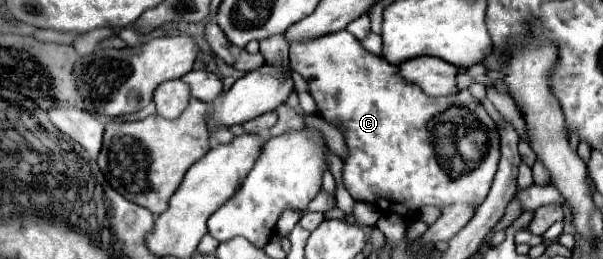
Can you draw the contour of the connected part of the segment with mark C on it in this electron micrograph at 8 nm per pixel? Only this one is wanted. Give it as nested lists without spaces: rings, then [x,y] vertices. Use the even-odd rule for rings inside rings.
[[[349,31],[331,33],[327,37],[319,37],[309,43],[295,43],[289,47],[289,65],[293,71],[297,71],[309,85],[309,93],[315,99],[317,115],[327,121],[329,125],[337,127],[347,143],[347,157],[343,159],[343,183],[351,197],[355,201],[371,203],[387,213],[397,213],[408,219],[417,215],[421,207],[437,207],[439,209],[455,203],[467,203],[467,205],[481,205],[481,201],[487,197],[489,191],[467,191],[467,187],[491,187],[493,175],[497,171],[499,163],[499,135],[497,127],[491,121],[491,117],[485,113],[485,135],[487,141],[483,143],[483,155],[473,169],[463,169],[459,175],[449,175],[439,163],[437,163],[437,151],[433,145],[431,153],[431,119],[435,121],[437,115],[445,113],[451,105],[449,97],[429,97],[425,95],[415,83],[407,83],[395,65],[389,65],[383,57],[373,55],[365,51],[359,41]]]

